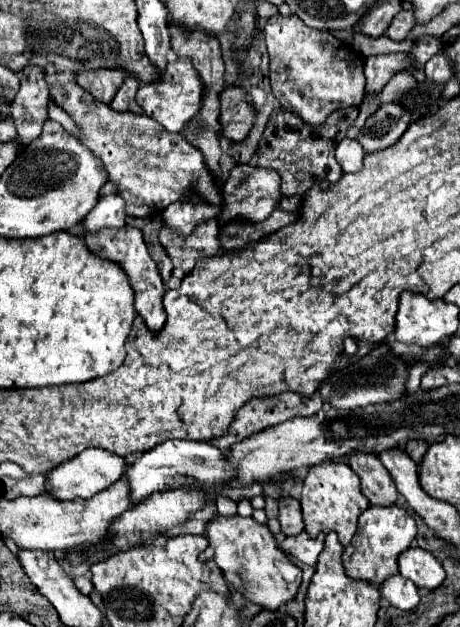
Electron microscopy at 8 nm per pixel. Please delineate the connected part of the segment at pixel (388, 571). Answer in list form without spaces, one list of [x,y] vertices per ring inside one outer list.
[[[368,507],[358,521],[358,531],[352,537],[352,543],[344,549],[344,567],[346,573],[354,579],[368,579],[374,585],[380,585],[390,575],[398,573],[398,555],[406,551],[416,537],[416,521],[402,507]]]

